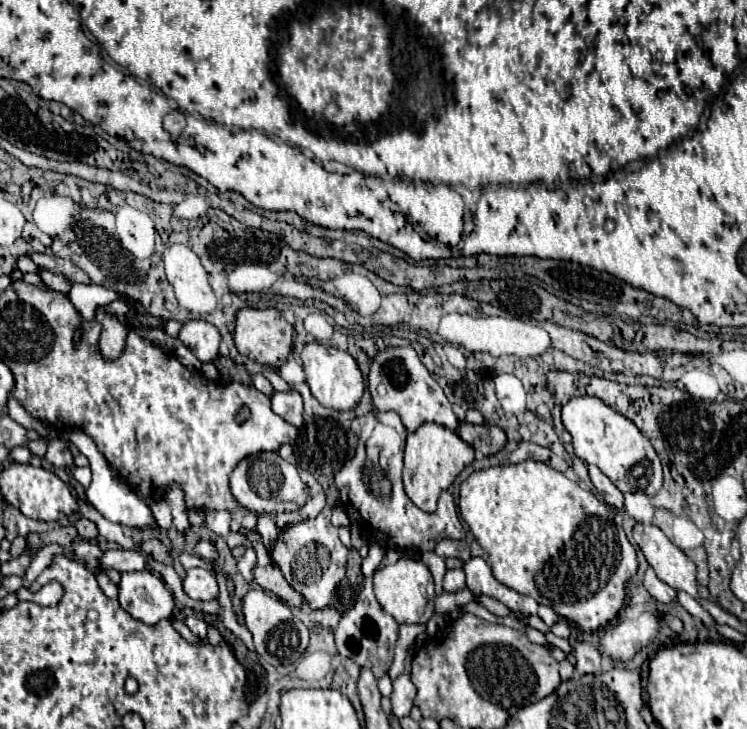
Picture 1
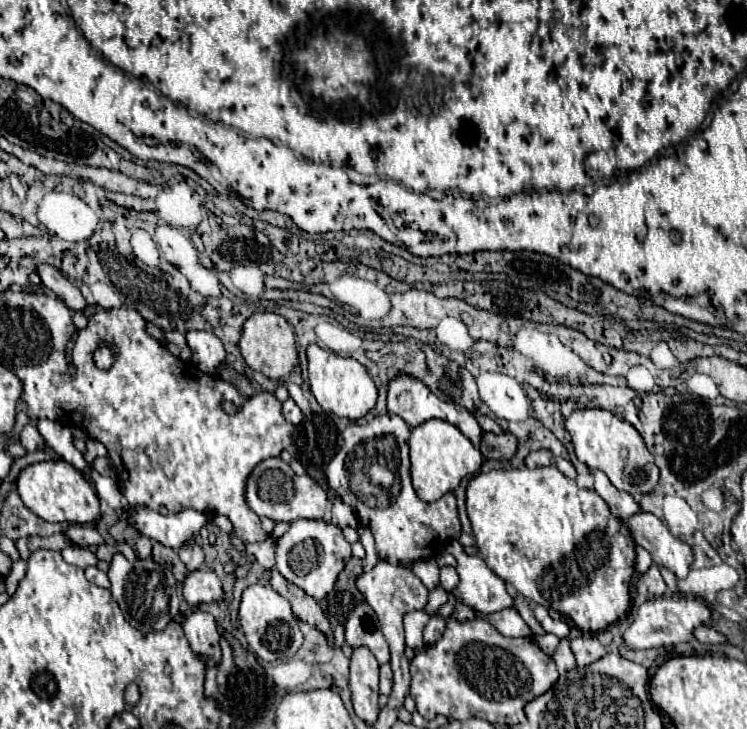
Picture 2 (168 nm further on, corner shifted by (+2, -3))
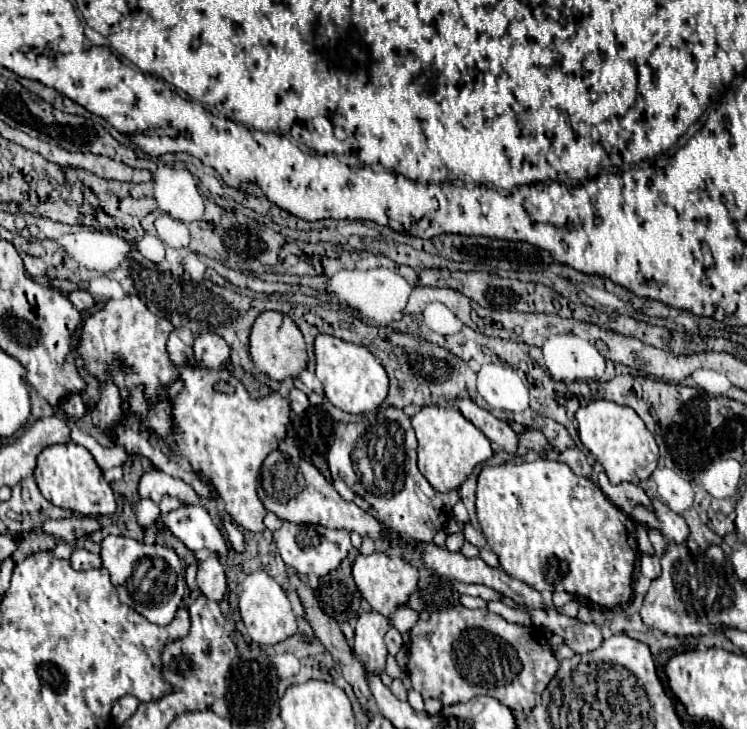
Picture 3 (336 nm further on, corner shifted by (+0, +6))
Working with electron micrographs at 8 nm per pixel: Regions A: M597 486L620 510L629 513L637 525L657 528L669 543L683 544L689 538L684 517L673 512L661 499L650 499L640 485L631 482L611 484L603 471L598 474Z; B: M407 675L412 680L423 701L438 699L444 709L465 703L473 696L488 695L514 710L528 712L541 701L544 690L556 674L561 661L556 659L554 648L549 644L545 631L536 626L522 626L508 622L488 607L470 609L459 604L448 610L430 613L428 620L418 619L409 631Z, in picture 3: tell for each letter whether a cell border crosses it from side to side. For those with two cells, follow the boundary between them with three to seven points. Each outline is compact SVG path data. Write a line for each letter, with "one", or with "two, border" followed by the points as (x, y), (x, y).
A: two, border (652, 499), (652, 510), (637, 506), (629, 513)
B: one

